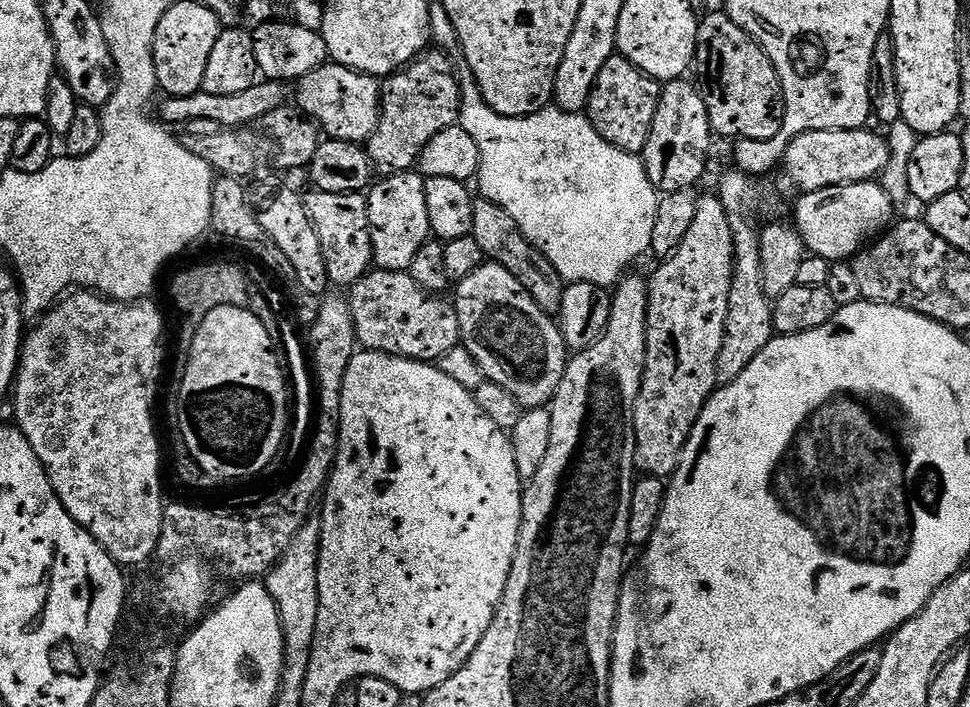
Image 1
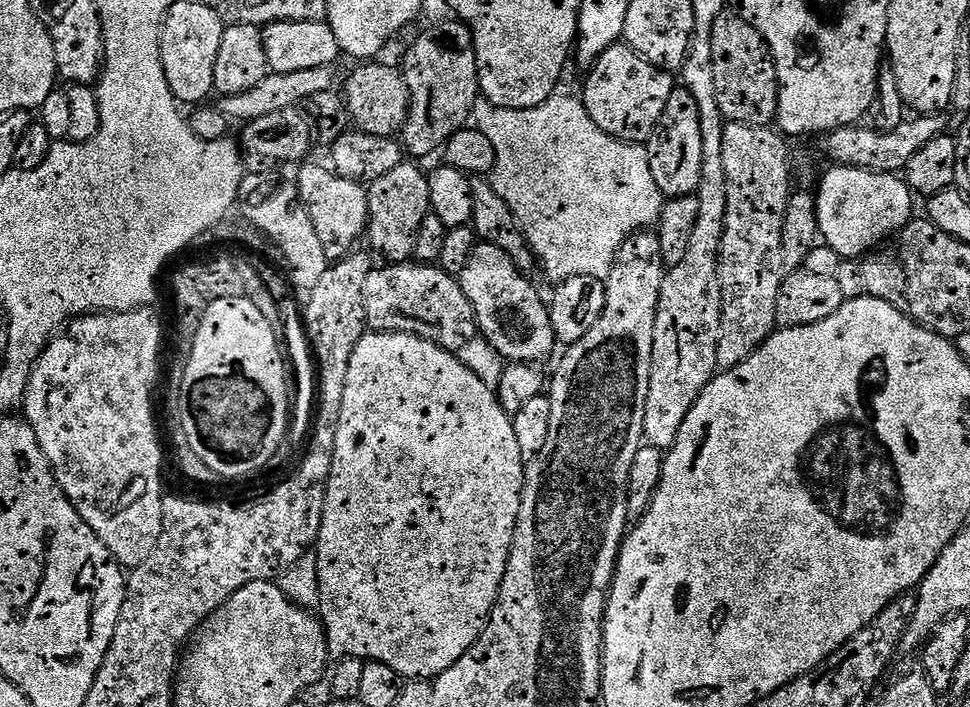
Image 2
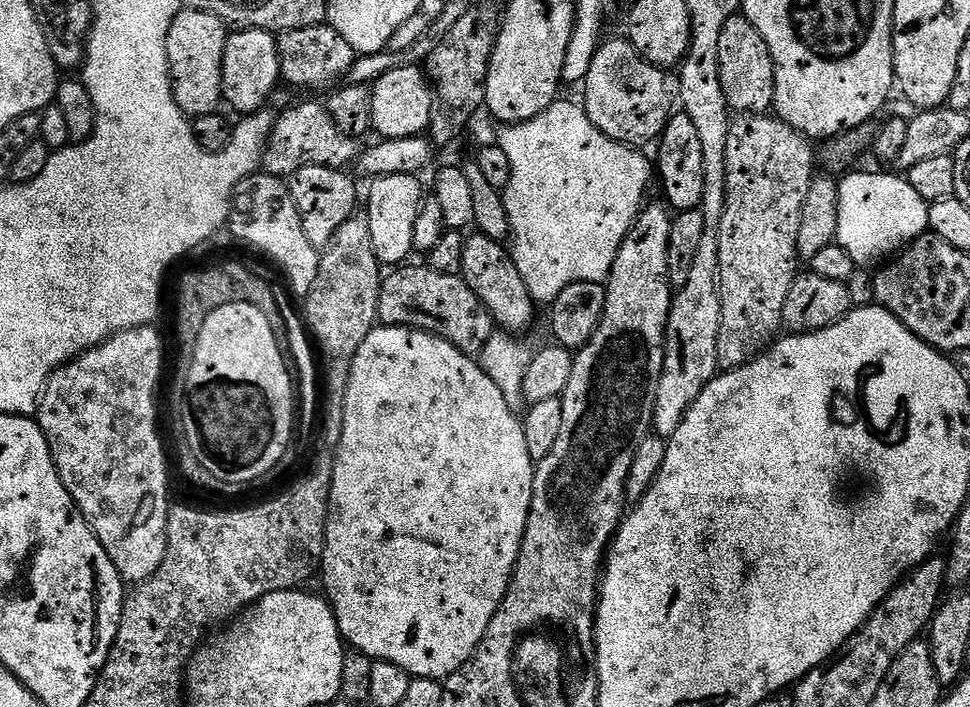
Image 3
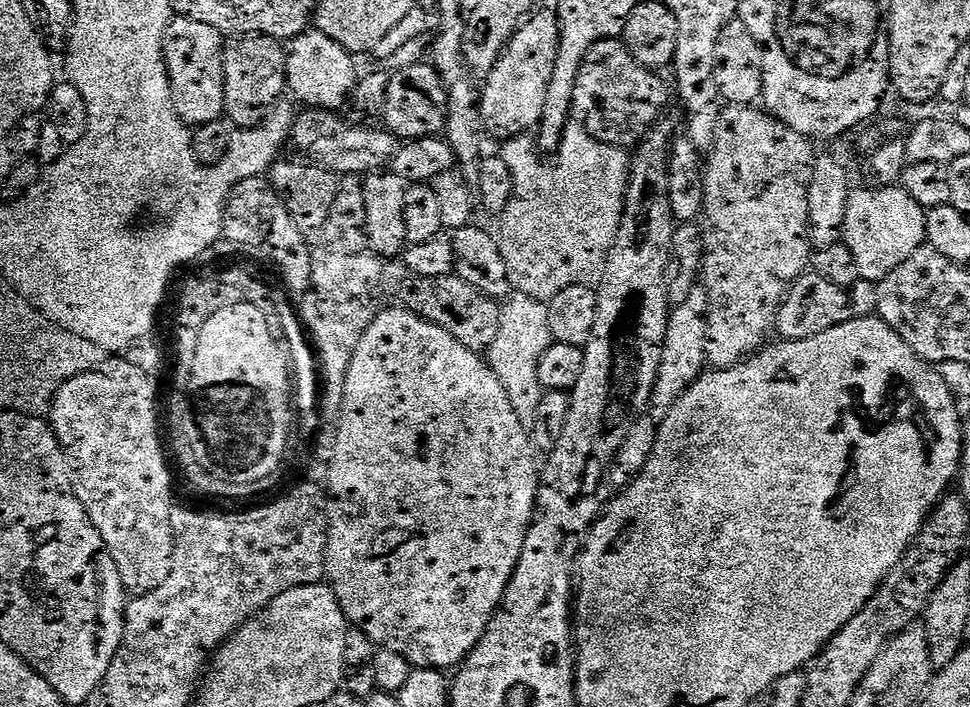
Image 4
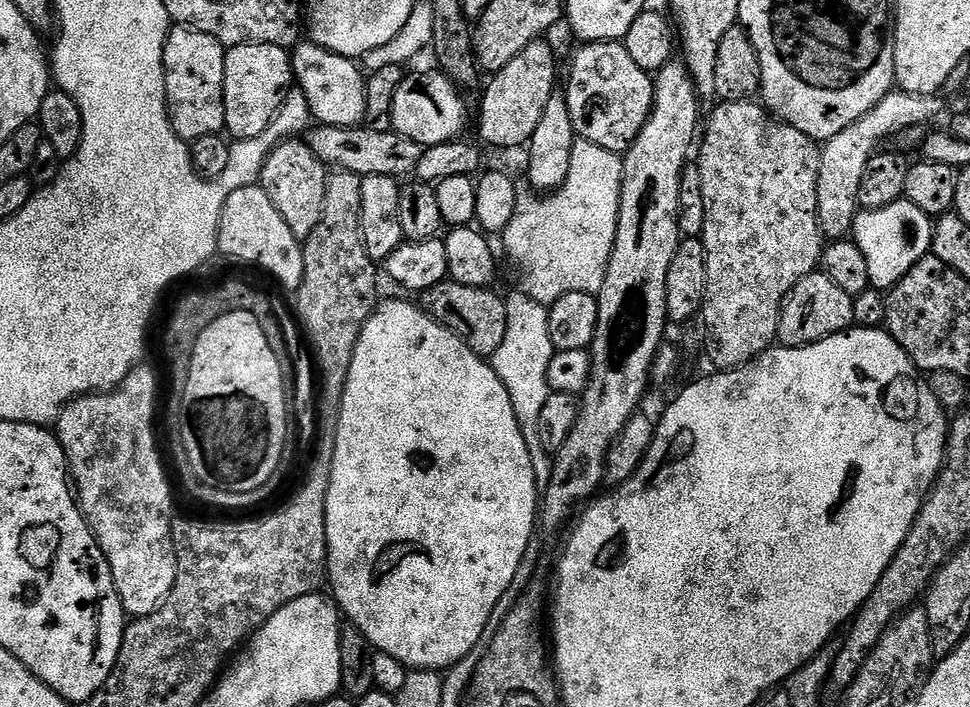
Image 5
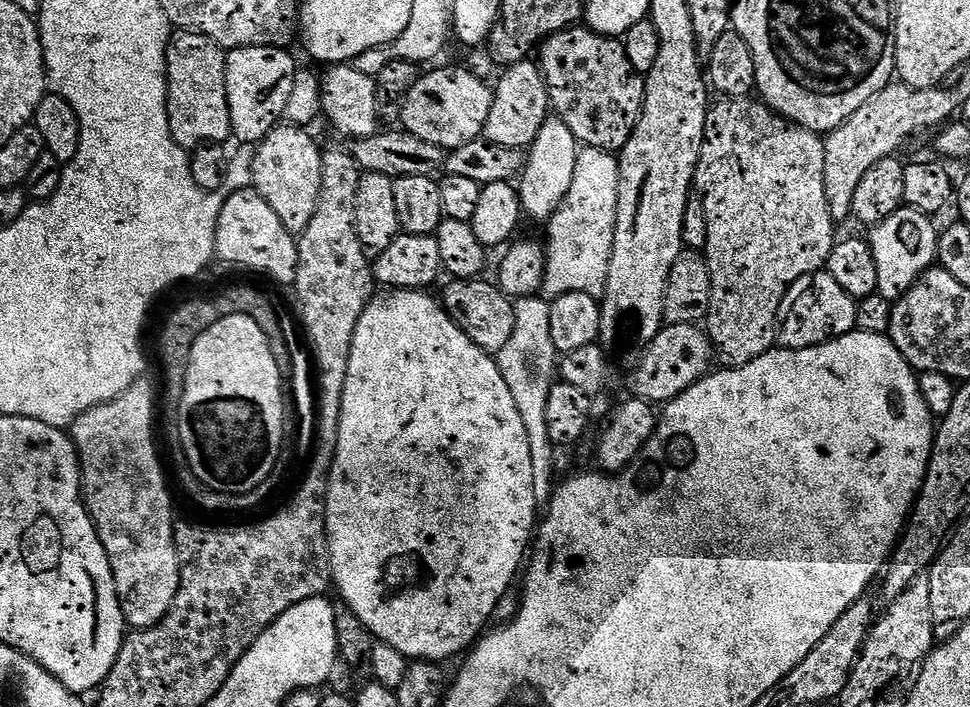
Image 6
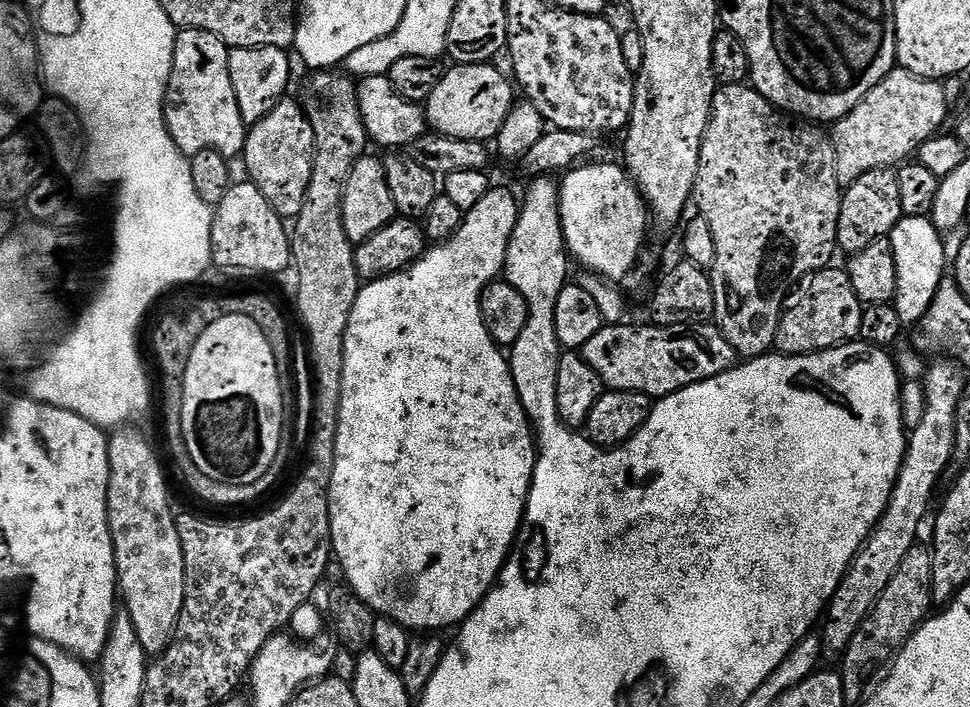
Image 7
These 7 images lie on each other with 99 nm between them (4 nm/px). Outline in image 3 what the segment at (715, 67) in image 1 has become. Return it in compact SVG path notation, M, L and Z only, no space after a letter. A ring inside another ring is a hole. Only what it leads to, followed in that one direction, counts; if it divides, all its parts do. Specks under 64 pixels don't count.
M744 15L731 16L726 22L726 26L722 26L722 34L718 38L718 66L720 67L722 94L733 113L740 112L736 114L747 118L762 116L773 111L773 104L778 91L778 85L776 85L777 63L772 60L770 50L767 48L766 42L763 41L762 34L751 25Z

